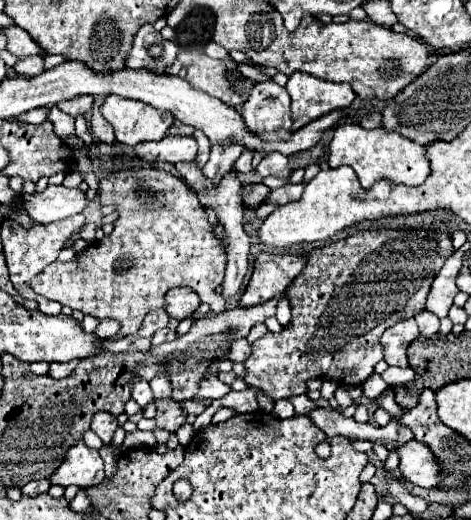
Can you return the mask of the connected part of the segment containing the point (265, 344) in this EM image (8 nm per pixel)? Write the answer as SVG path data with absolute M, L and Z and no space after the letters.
M371 228L371 230L359 230L357 234L345 238L345 240L337 240L333 244L327 244L327 246L321 246L321 248L315 248L309 252L305 252L303 256L307 258L307 264L303 268L303 272L289 284L289 290L287 292L287 298L291 302L291 322L287 326L283 326L283 330L279 334L275 332L267 332L263 338L255 340L253 342L253 352L251 356L247 358L247 376L245 376L245 382L253 388L259 388L263 390L269 398L273 400L281 400L281 398L291 398L295 394L307 394L307 382L313 380L313 378L319 378L319 380L331 380L335 382L337 386L361 386L371 374L373 374L373 368L375 364L383 358L383 348L381 348L381 334L401 322L401 320L407 320L407 318L413 318L417 316L421 310L425 310L425 300L429 296L429 290L431 290L431 282L433 278L437 276L439 268L445 264L445 260L453 254L453 242L451 242L451 234L447 230L441 230L441 228Z

